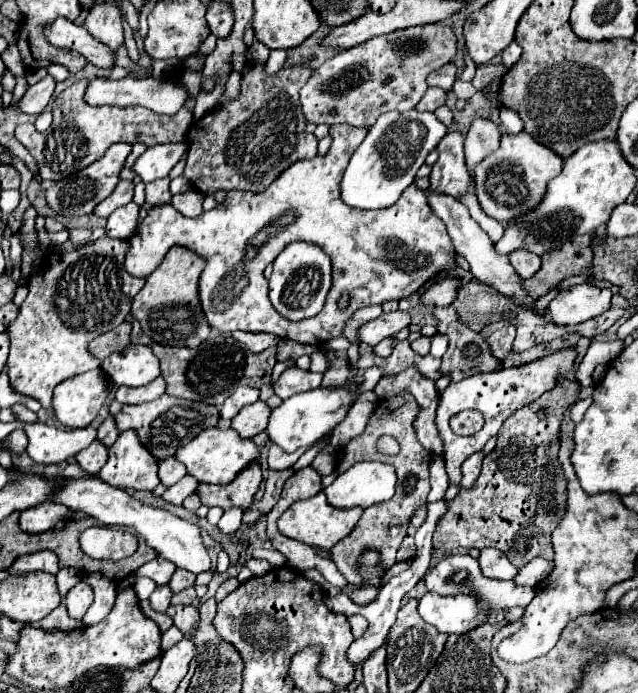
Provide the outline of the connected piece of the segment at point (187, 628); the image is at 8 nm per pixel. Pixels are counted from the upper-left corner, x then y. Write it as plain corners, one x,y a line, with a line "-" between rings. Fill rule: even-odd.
170,605
166,613
174,619
174,625
176,625
182,633
186,633
186,635
190,635
190,637
196,635
198,619
200,619
196,607
192,607
192,605
190,605
190,607
184,607
184,605

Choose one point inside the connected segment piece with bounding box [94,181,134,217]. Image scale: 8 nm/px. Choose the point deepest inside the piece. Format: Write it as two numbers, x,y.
124,192

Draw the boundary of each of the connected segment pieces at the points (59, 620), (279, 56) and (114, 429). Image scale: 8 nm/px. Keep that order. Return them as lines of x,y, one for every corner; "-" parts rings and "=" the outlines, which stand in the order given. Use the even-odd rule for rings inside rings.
60,605
60,607
56,607
50,615
46,615
46,617
38,623
38,627
42,627
42,629
62,629
62,631
68,631
68,629
80,629
80,627
84,627
84,625
82,625
80,619
72,619
72,617
68,615
66,605
=
271,50
269,58
264,66
266,73
268,73
268,75
277,73
283,67
286,59
286,50
=
110,415
110,417
98,427
98,439
100,439
104,445
110,447
118,435
120,435
120,429
118,429
118,425
116,425
116,419

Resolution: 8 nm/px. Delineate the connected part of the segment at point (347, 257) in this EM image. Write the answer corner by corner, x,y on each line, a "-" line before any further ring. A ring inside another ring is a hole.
344,123
344,125
334,125
334,143
332,143
332,147
330,147
330,151
328,151
326,155
316,155
314,159
302,159
302,161
292,163
292,165
290,165
286,171
282,171
264,191
258,191
258,193
252,193
252,191
228,191
228,193
226,193
226,199
224,199
222,203
218,203
212,211
202,213
202,215
198,215
198,217
192,217
192,219
190,219
190,217
186,217
186,215
180,215
180,211
174,209
172,205
156,205
156,207
152,207
152,209
148,211
148,215
142,219
138,233
134,233
134,235
128,239
128,241
130,241
130,249
128,249
128,255
126,255
126,269
128,269
132,275
136,275
136,277
142,277
144,273
150,275
150,273
160,265
160,261
164,259
164,255
168,253
170,247
182,245
182,247
188,247
188,249
192,249
194,253
202,255
202,257
208,261
206,269
204,269
202,275
200,275
200,303
202,303
202,307
204,307
206,319
208,319
208,323
210,323
212,329
218,329
218,331
238,331
238,329
240,329
240,331
250,331
250,333
272,333
272,335
276,335
276,337
280,337
280,339
292,339
292,341
306,343
306,345
320,345
320,343
324,343
324,341
342,337
348,319
350,319
358,309
368,307
368,305
380,305
380,303
390,301
390,299
408,297
408,295
412,295
414,291
418,291
418,289
420,289
430,277
434,277
436,273
440,273
440,271
450,271
450,269
454,267
454,247
452,247
452,241
450,241
450,237
448,237
448,233
446,233
446,227
444,227
444,223
432,213
430,205
426,203
424,191
422,191
420,187
416,187
416,183
408,185
408,187
402,191
398,203
394,203
394,205
390,205
390,207
386,207
386,209
366,211
366,209
350,207
350,205
346,205
346,203
342,201
342,197
340,197
342,175
344,175
344,171
346,171
346,167
348,167
348,159
352,157
352,151
356,151
356,147
364,141
366,131
368,131
366,127
354,127
354,125
346,125
346,123
-
292,241
314,243
314,245
322,247
324,253
332,259
332,289
330,289
330,293
328,293
328,299
326,299
324,309
322,309
316,317
312,317
312,323
288,323
284,317
280,317
280,315
276,313
276,309
272,307
272,303
270,303
270,299
268,299
268,281
266,281
266,277
264,277
264,269
266,269
266,265
272,263
272,261
278,257
278,253
280,253
288,243
292,243
-
342,295
348,295
348,297
350,297
346,309
340,309
340,307
338,307
338,301
342,299

